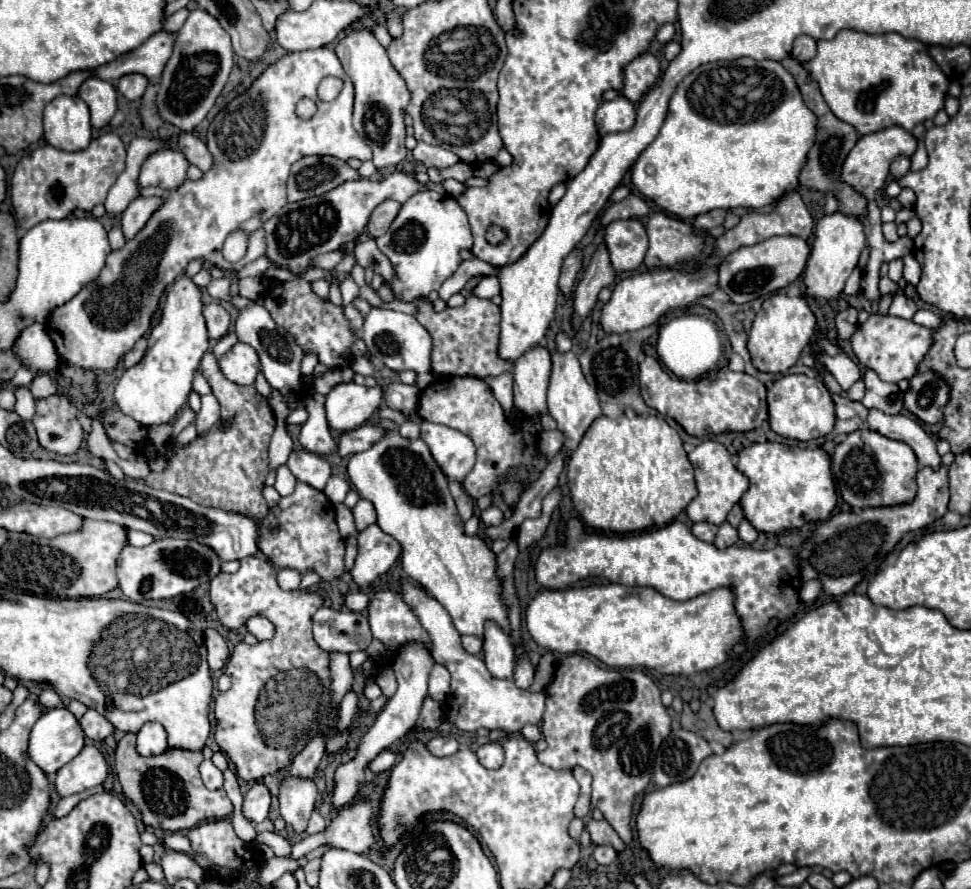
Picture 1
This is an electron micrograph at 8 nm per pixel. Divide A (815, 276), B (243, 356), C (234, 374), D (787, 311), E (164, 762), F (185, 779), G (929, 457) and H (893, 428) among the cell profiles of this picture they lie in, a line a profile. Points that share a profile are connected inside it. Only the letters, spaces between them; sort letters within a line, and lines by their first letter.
A
B C
D
E F
G H

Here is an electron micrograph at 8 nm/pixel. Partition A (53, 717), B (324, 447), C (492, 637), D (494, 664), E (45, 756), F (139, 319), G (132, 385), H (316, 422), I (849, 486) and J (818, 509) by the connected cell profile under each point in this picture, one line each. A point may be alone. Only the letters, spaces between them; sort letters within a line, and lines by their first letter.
A E
B H
C D
F
G
I
J

